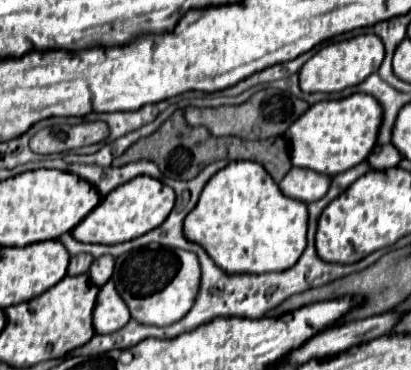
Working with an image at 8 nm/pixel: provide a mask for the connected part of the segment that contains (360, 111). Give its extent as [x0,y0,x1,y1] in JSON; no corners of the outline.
[284,94,380,176]

